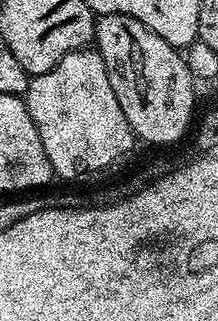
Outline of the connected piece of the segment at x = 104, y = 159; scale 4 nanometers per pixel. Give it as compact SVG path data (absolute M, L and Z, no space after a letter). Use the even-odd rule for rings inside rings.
M96 48L76 49L51 71L30 77L29 89L23 94L25 106L39 131L43 151L51 163L54 174L60 177L77 177L80 173L97 173L113 165L135 142L135 134L111 91L107 67Z

